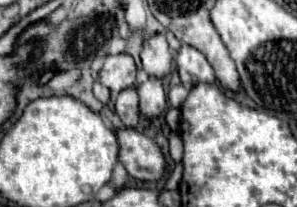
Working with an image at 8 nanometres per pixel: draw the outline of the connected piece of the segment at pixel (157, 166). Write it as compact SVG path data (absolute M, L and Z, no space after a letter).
M116 129L116 137L118 137L118 147L120 147L118 161L126 167L126 171L132 177L142 179L142 181L158 181L162 177L162 173L164 173L164 157L162 157L158 145L150 137L142 135L136 129Z

